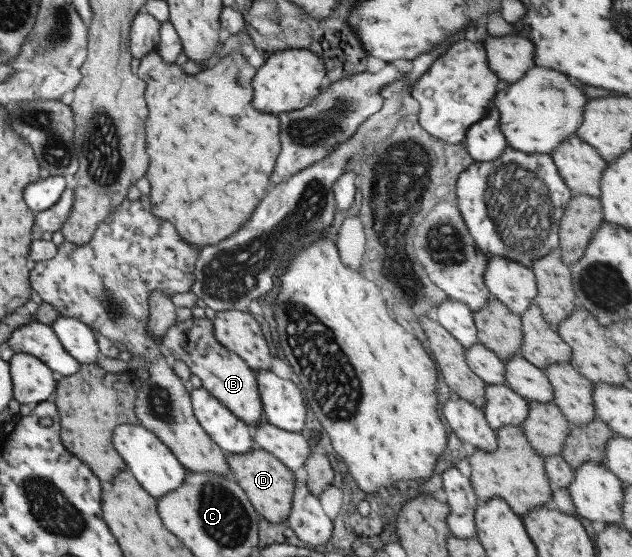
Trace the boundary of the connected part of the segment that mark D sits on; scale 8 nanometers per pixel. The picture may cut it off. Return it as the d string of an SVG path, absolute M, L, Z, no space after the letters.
M253 448L246 454L225 454L229 476L245 492L254 510L270 524L285 521L290 514L292 494L295 490L295 477L273 454L260 448Z

